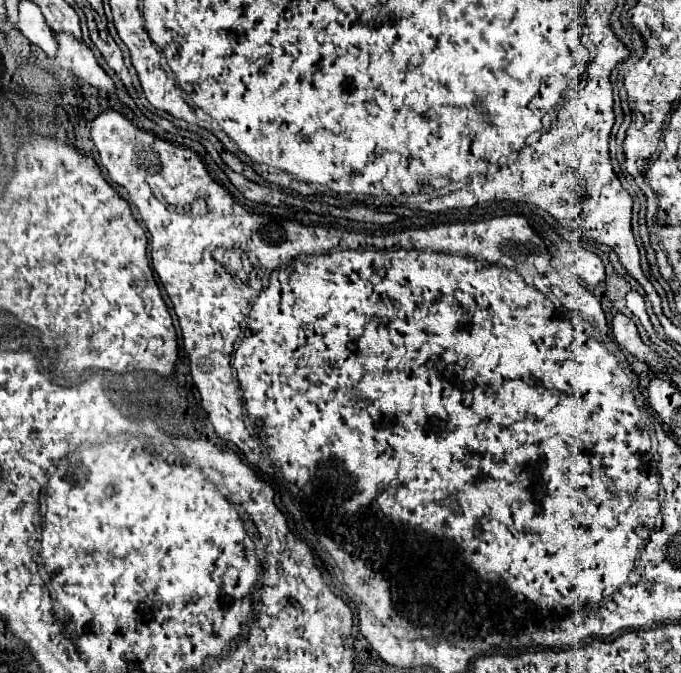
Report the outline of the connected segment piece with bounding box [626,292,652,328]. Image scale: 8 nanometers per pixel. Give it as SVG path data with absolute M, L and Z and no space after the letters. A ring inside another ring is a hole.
M630 292L630 294L626 296L626 306L628 306L630 312L642 322L644 328L652 326L650 318L648 318L648 314L646 314L646 308L644 308L644 300L642 300L642 296L640 296L638 292Z

